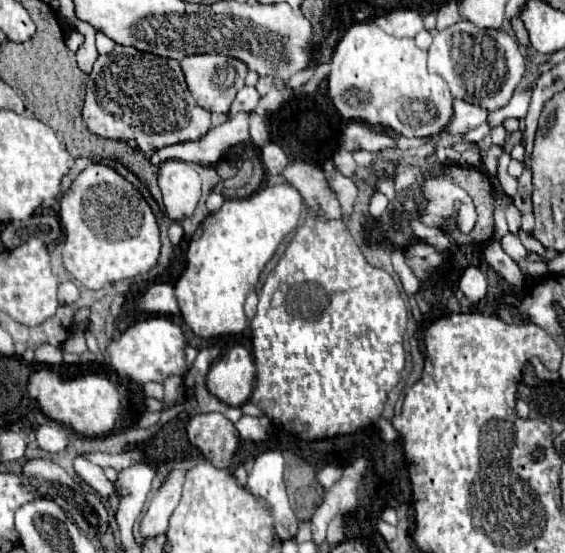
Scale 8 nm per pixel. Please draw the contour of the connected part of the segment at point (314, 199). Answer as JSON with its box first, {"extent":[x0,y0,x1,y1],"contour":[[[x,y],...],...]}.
{"extent":[282,162,342,218],"contour":[[[292,162],[290,168],[286,168],[286,172],[282,176],[296,190],[300,190],[306,204],[320,206],[326,212],[326,216],[330,216],[330,218],[342,216],[338,198],[328,188],[328,180],[326,180],[326,176],[320,168],[316,168],[316,166],[296,166],[296,162]]]}

